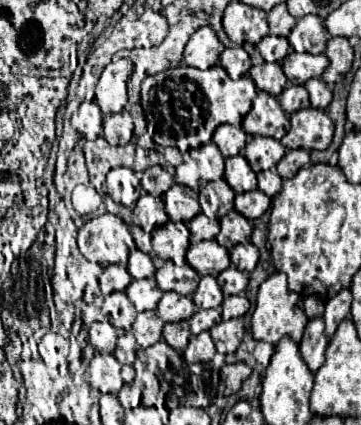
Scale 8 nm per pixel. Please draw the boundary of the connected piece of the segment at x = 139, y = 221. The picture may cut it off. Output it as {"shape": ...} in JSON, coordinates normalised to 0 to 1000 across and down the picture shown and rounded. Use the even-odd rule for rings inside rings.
{"shape":[[[393,459],[371,487],[366,501],[366,525],[393,534],[399,544],[421,544],[443,529],[454,529],[465,520],[465,506],[454,496],[454,478],[443,464],[421,464],[421,459]]]}

